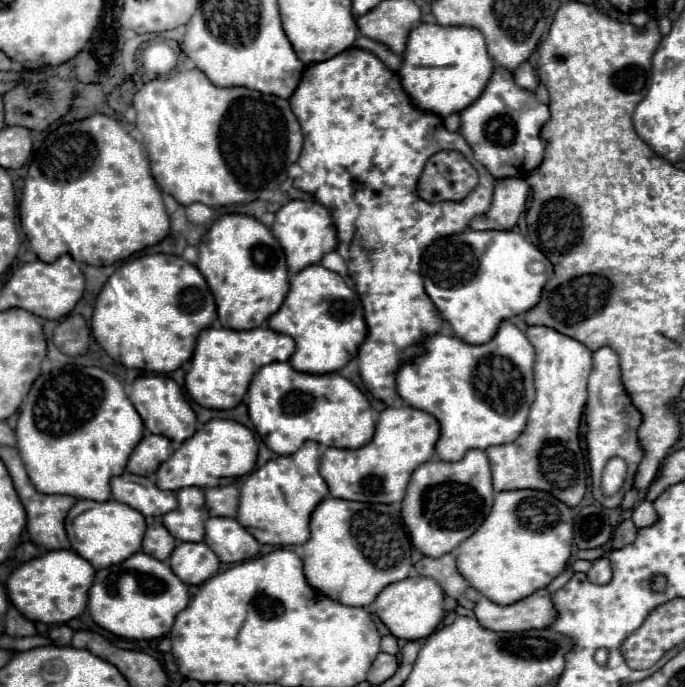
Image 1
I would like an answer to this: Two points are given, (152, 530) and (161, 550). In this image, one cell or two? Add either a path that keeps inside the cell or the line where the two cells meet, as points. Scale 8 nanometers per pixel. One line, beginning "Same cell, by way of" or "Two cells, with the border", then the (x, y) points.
Same cell, by way of (162, 537)

